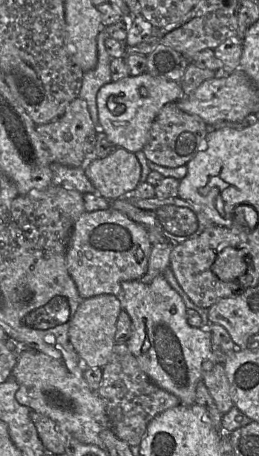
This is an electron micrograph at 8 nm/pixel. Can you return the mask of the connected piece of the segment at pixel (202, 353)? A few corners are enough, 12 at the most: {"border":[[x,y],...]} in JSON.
{"border":[[164,275],[125,281],[126,343],[158,387],[195,404],[219,363]]}

